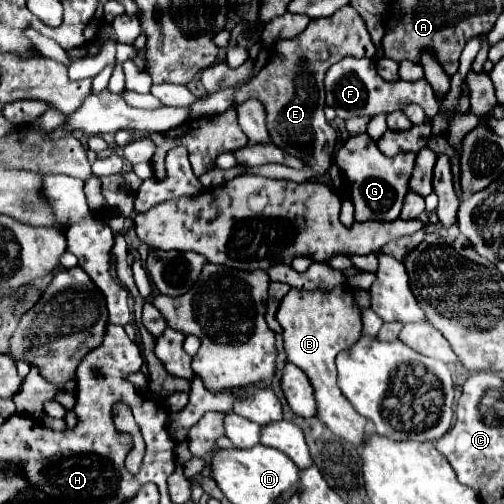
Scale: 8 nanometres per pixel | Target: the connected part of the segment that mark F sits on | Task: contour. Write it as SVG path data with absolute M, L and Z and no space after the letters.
M345 57L339 63L335 63L327 75L325 75L325 89L327 89L327 105L337 111L337 117L347 121L351 117L375 117L379 113L395 113L403 111L403 105L417 103L423 107L429 119L437 115L437 97L429 85L427 79L419 81L385 81L377 73L377 65L373 59L361 57Z

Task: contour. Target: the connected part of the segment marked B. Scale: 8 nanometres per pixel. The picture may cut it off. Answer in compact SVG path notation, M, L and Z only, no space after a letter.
M339 285L333 291L299 291L291 289L277 311L277 321L283 327L285 351L293 365L303 369L315 389L317 399L317 417L341 439L353 443L357 449L363 447L363 441L373 435L371 425L361 417L353 405L343 397L335 379L335 357L339 351L351 347L361 335L361 313L355 303L355 297L347 285Z

